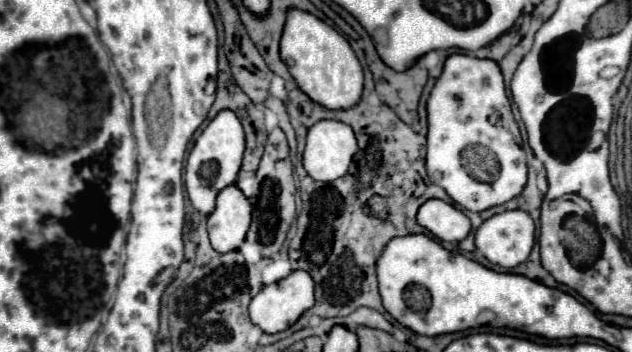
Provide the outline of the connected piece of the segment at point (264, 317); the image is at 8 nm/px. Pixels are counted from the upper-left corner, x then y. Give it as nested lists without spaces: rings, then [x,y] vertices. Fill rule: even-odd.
[[[293,271],[289,277],[267,285],[259,291],[259,295],[255,295],[251,299],[249,305],[249,317],[251,321],[263,331],[263,333],[281,333],[285,329],[289,329],[307,309],[311,309],[315,305],[315,297],[313,297],[313,279],[311,275],[307,275],[307,271]]]

